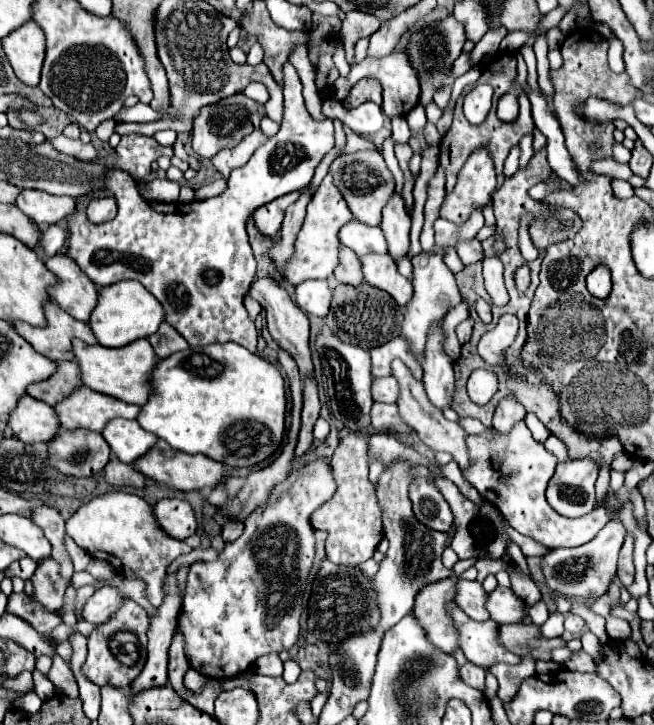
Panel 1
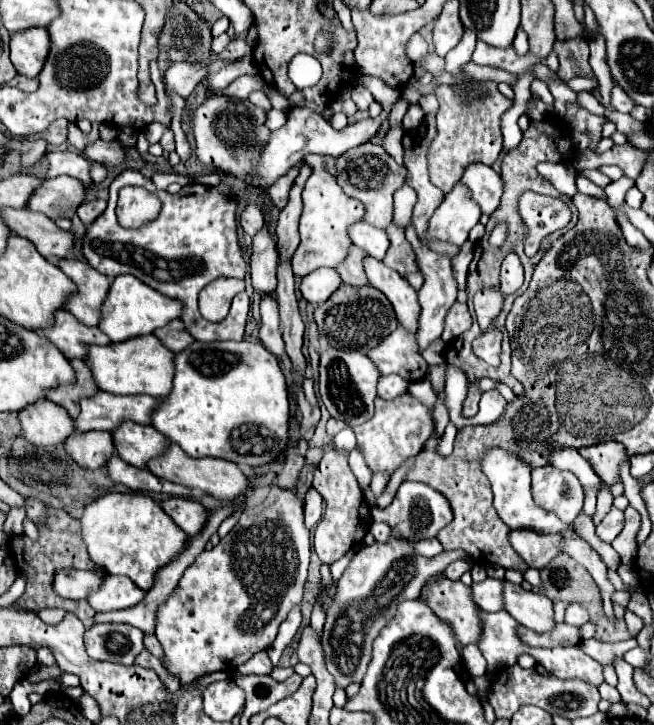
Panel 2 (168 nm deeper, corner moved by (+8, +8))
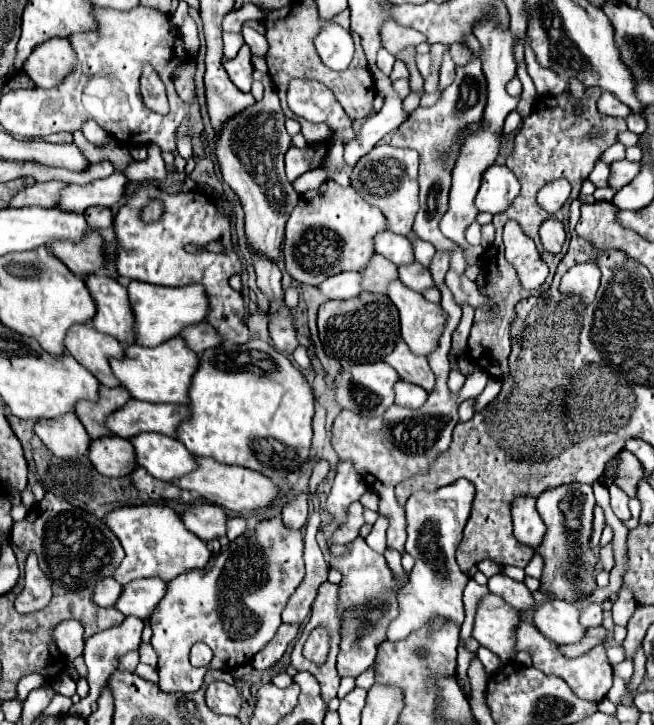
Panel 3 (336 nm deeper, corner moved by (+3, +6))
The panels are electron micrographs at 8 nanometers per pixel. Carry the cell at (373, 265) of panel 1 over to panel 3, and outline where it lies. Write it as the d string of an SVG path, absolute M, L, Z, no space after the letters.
M400 280L388 284L388 296L400 312L402 338L418 356L430 354L438 346L444 330L444 310L440 304L428 302L420 292L410 290Z

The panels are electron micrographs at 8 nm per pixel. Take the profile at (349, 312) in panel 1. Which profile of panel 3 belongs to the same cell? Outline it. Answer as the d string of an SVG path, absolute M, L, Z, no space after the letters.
M362 292L350 300L328 300L318 310L318 330L320 340L328 356L346 360L350 364L356 362L378 362L382 360L400 338L400 324L396 306L390 302L386 294L370 294Z

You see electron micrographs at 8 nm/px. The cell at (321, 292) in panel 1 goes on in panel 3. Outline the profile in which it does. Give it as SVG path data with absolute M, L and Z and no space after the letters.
M340 272L334 276L328 276L322 284L318 284L318 290L328 298L352 298L362 292L360 288L360 272Z

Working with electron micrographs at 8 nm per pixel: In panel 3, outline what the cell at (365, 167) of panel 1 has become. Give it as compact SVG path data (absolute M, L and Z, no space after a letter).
M378 144L376 148L372 148L372 152L368 152L366 156L358 160L358 164L352 170L350 184L368 204L380 208L380 212L388 220L388 230L392 230L394 234L402 234L402 236L408 236L412 232L412 220L418 212L418 154L414 150L394 148L390 144Z

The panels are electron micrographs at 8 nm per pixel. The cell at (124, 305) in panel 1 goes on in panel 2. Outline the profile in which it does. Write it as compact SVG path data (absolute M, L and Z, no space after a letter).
M117 276L103 304L103 318L101 318L99 328L111 338L111 342L123 342L129 338L137 338L137 336L155 332L167 322L179 318L181 310L183 310L183 302L161 296L157 290L151 290L151 286L143 284L141 280L133 276Z

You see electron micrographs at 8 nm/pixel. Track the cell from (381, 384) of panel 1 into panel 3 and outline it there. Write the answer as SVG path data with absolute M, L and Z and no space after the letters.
M396 382L394 384L394 392L396 392L396 404L404 406L404 408L420 408L420 404L424 404L428 392L416 384L410 382Z

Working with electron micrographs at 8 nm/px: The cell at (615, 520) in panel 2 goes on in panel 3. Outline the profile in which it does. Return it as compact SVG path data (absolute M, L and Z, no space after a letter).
M610 484L610 504L614 514L626 522L630 520L630 508L628 508L628 496L624 496L624 492L620 492L620 488L616 488L616 484Z

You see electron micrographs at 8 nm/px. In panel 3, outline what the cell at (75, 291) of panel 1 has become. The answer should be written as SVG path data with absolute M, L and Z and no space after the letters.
M88 274L84 282L96 302L96 314L90 320L92 328L132 344L132 310L126 288L104 274Z

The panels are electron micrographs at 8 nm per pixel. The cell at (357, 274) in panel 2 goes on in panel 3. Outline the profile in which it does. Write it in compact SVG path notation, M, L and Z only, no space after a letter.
M374 254L368 266L360 270L360 274L362 274L362 290L368 292L386 292L388 282L392 282L392 278L398 278L396 264L392 264L380 254Z

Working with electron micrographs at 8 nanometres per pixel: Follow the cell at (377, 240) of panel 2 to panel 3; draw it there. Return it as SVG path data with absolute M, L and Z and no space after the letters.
M384 230L374 238L374 250L390 262L394 262L396 266L410 264L414 260L412 242L406 236L396 236L390 230Z

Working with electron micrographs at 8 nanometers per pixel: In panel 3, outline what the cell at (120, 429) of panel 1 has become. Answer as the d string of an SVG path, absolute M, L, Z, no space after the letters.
M142 432L130 438L130 442L136 452L136 464L158 480L174 482L178 476L192 472L196 466L194 456L172 436Z

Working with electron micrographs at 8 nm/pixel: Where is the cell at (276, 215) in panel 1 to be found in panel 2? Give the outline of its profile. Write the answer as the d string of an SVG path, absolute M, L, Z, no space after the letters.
M299 162L299 166L297 166L295 170L289 170L287 174L283 174L283 178L279 178L279 182L275 182L275 186L271 186L271 190L269 190L269 200L271 200L271 204L273 204L275 208L279 208L279 210L285 208L285 204L287 204L287 200L289 200L289 190L291 190L295 178L299 176L301 166L303 166L303 162Z

